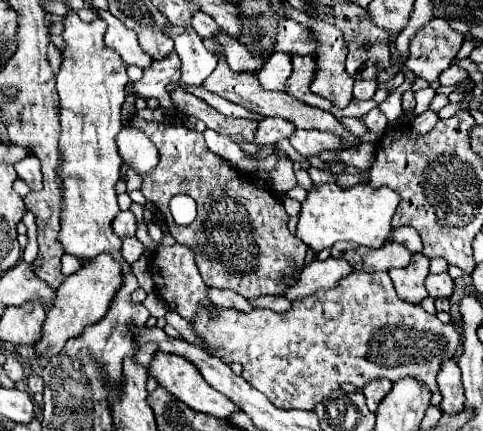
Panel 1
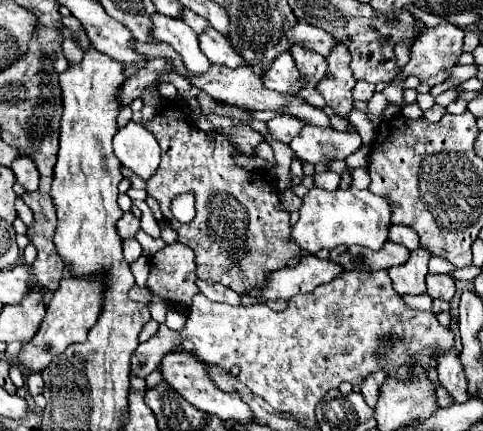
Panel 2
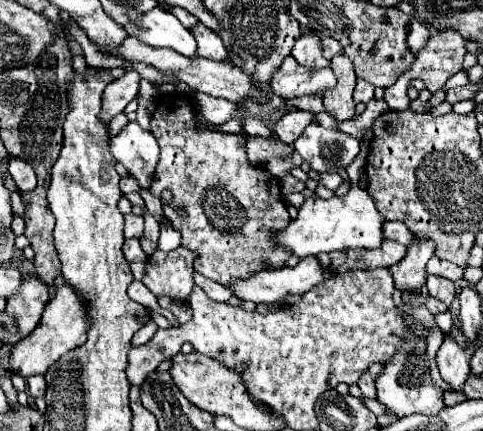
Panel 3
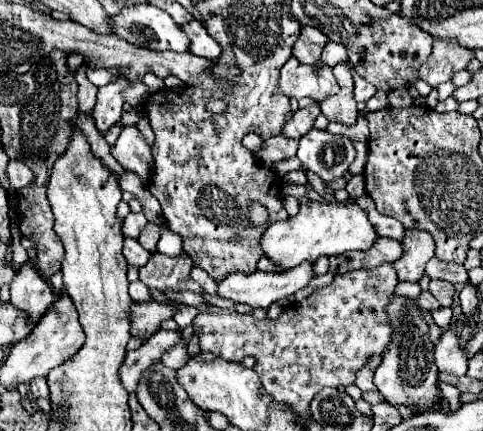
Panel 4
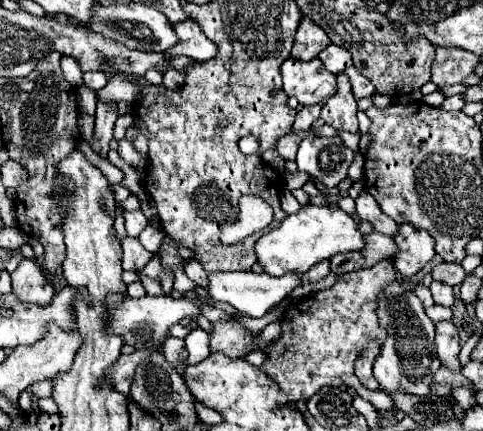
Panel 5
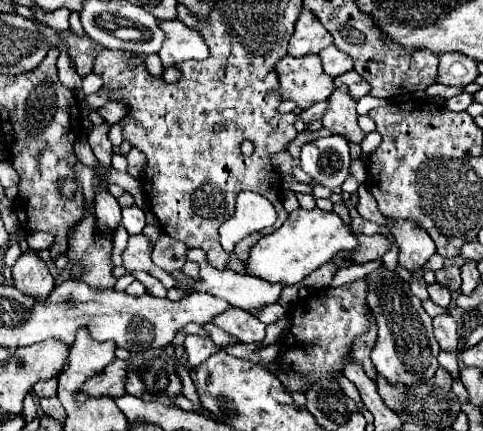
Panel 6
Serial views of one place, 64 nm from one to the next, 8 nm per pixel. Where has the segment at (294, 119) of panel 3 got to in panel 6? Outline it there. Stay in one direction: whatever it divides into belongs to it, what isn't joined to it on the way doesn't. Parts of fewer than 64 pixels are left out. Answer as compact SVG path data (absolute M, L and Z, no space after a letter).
M316 102L314 106L302 110L302 112L300 112L300 118L304 120L304 124L308 124L308 122L312 122L312 120L320 120L320 118L324 116L326 108L328 108L326 102Z

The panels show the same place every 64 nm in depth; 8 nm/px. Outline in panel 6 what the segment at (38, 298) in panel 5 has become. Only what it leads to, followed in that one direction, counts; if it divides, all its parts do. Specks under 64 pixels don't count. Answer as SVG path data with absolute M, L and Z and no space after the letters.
M26 250L20 254L18 262L12 268L12 278L14 286L28 296L46 298L54 288L54 278L36 250Z

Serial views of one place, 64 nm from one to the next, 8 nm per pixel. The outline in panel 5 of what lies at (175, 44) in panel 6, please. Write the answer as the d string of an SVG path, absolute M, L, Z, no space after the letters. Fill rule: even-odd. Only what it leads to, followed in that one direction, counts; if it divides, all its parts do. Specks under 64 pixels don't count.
M184 20L172 28L176 36L180 36L180 44L176 44L176 48L168 48L165 51L167 56L194 56L194 60L210 60L216 56L216 46L192 20ZM169 68L165 74L163 75L162 84L171 90L174 90L176 88L180 88L180 86L184 85L184 75L183 73L173 69Z

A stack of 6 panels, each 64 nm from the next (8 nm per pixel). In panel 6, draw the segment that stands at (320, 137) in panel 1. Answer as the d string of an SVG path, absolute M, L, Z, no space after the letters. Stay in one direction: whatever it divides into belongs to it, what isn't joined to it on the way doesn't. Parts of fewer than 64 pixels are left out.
M332 134L328 138L318 138L310 144L304 144L300 162L302 170L310 174L316 184L338 188L346 180L350 168L348 140Z

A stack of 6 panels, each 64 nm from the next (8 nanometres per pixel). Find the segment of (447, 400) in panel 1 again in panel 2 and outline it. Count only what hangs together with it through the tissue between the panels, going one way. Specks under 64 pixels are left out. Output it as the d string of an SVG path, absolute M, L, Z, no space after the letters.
M450 348L448 352L440 352L438 356L438 378L440 384L450 392L454 402L464 402L464 386L466 386L466 376L464 376L464 366L460 364L460 354L456 348Z

